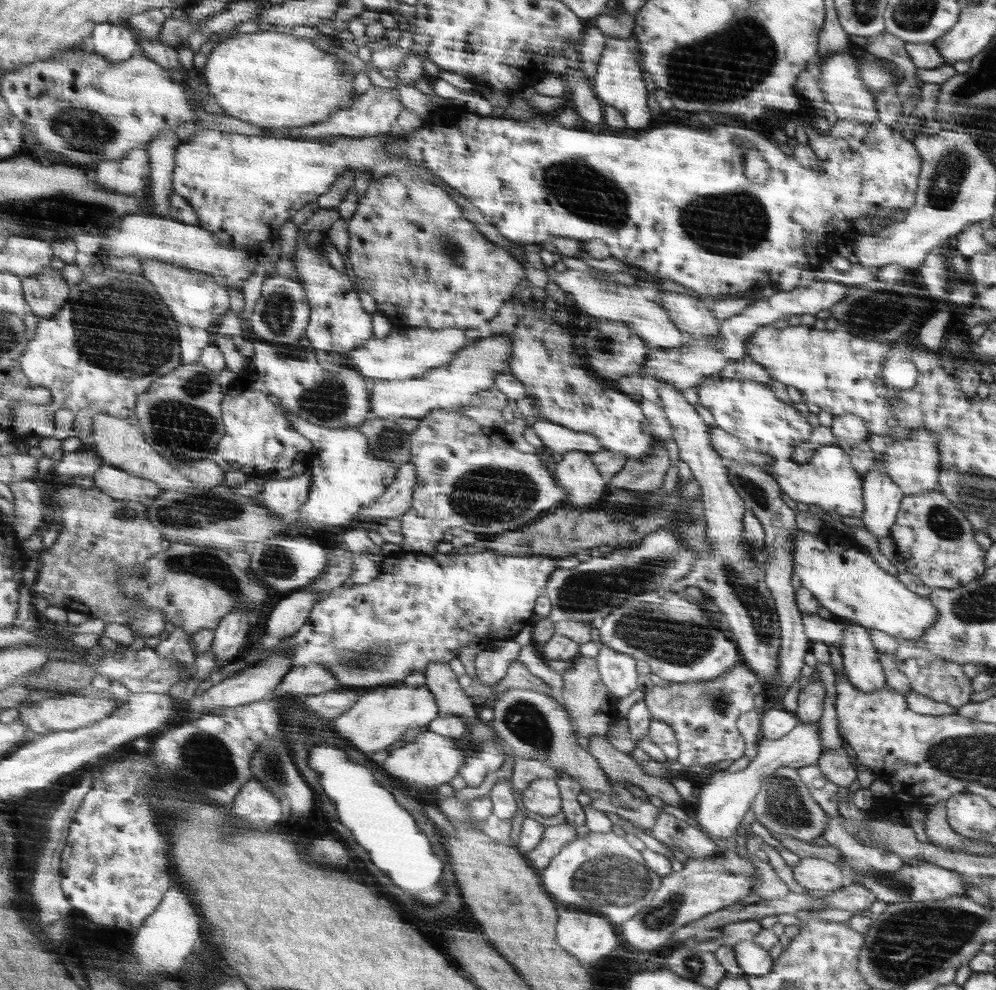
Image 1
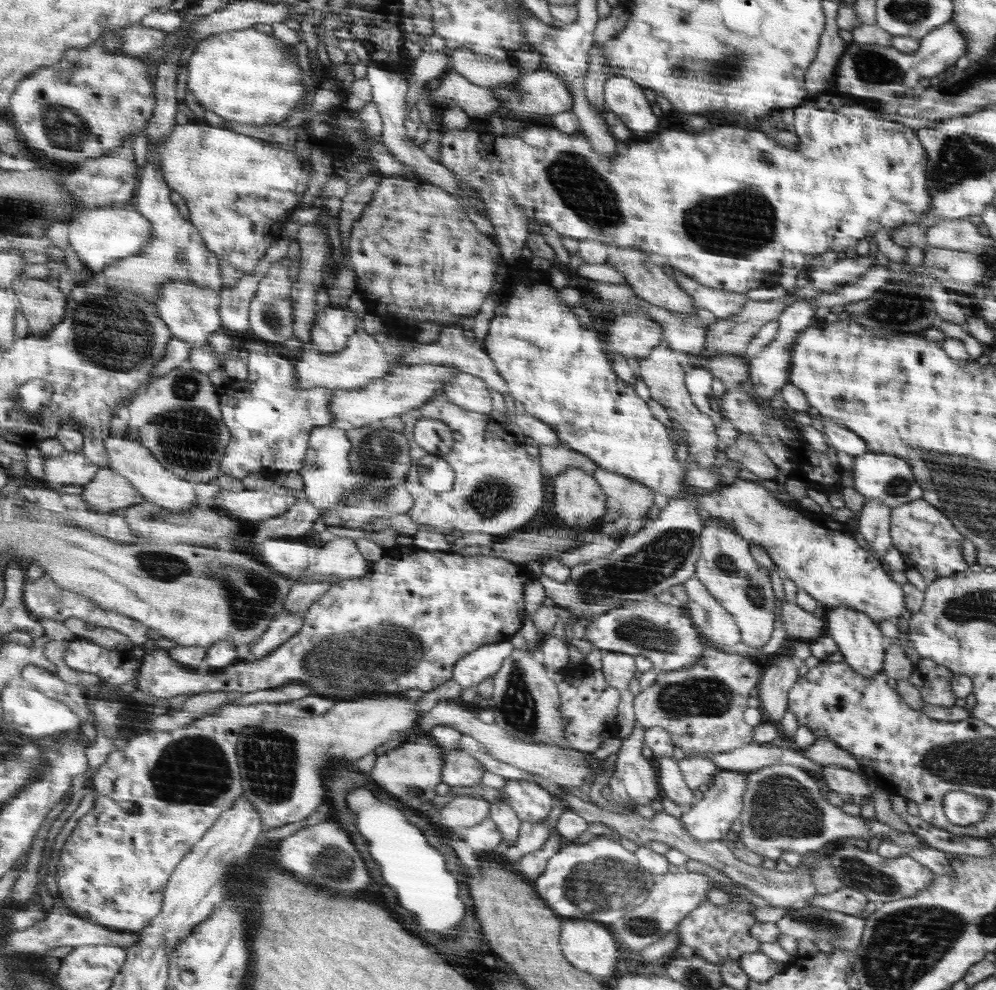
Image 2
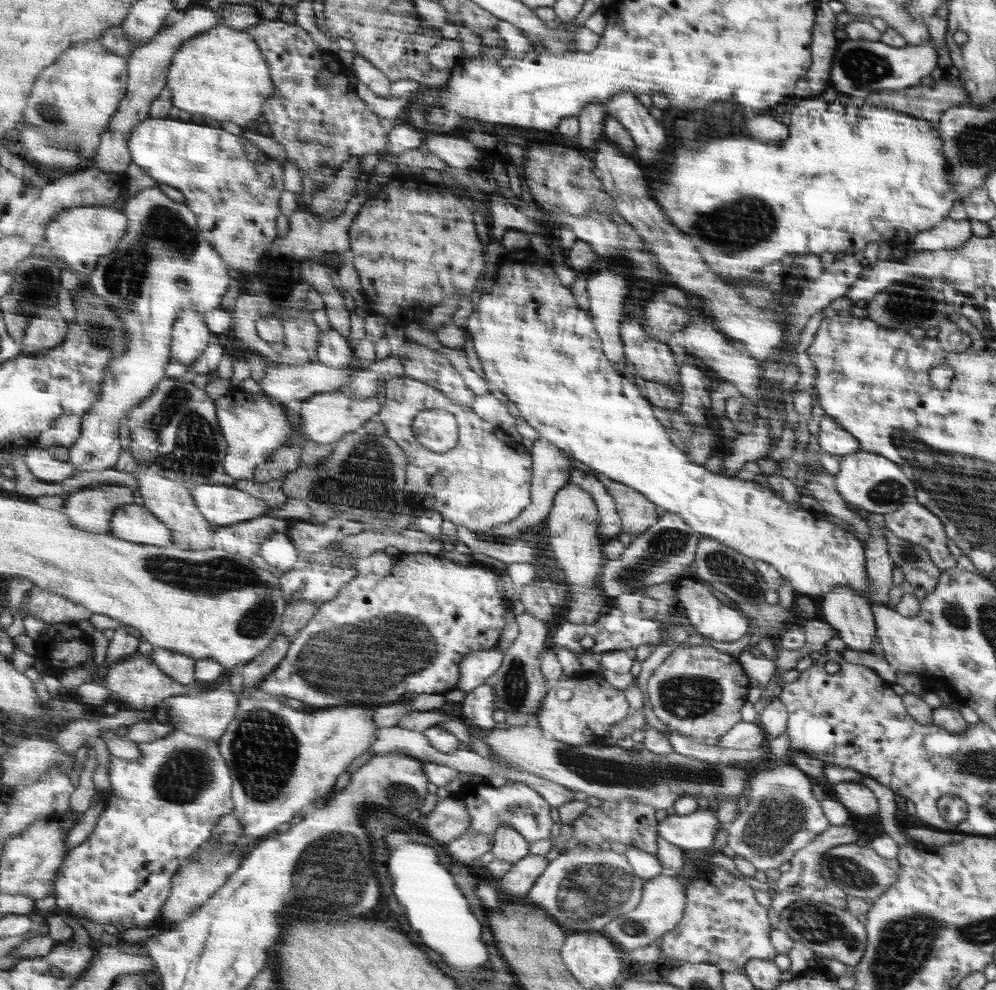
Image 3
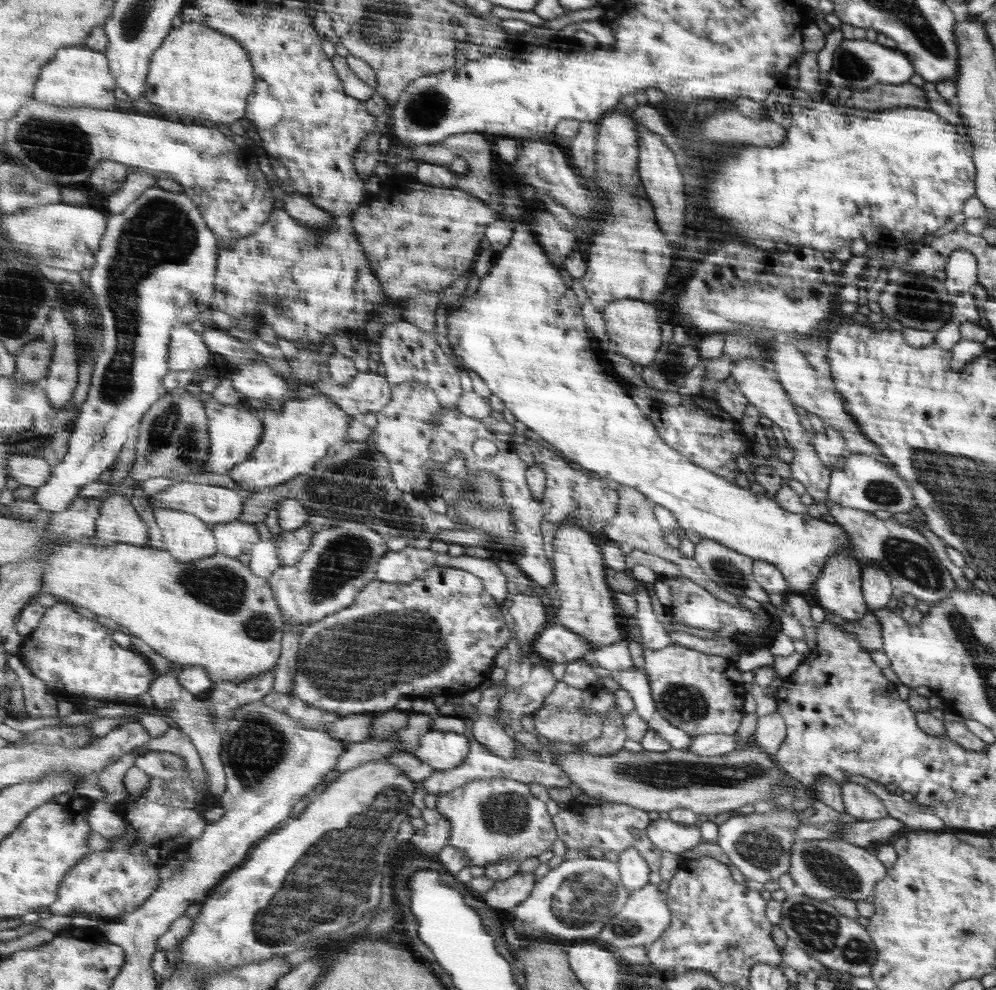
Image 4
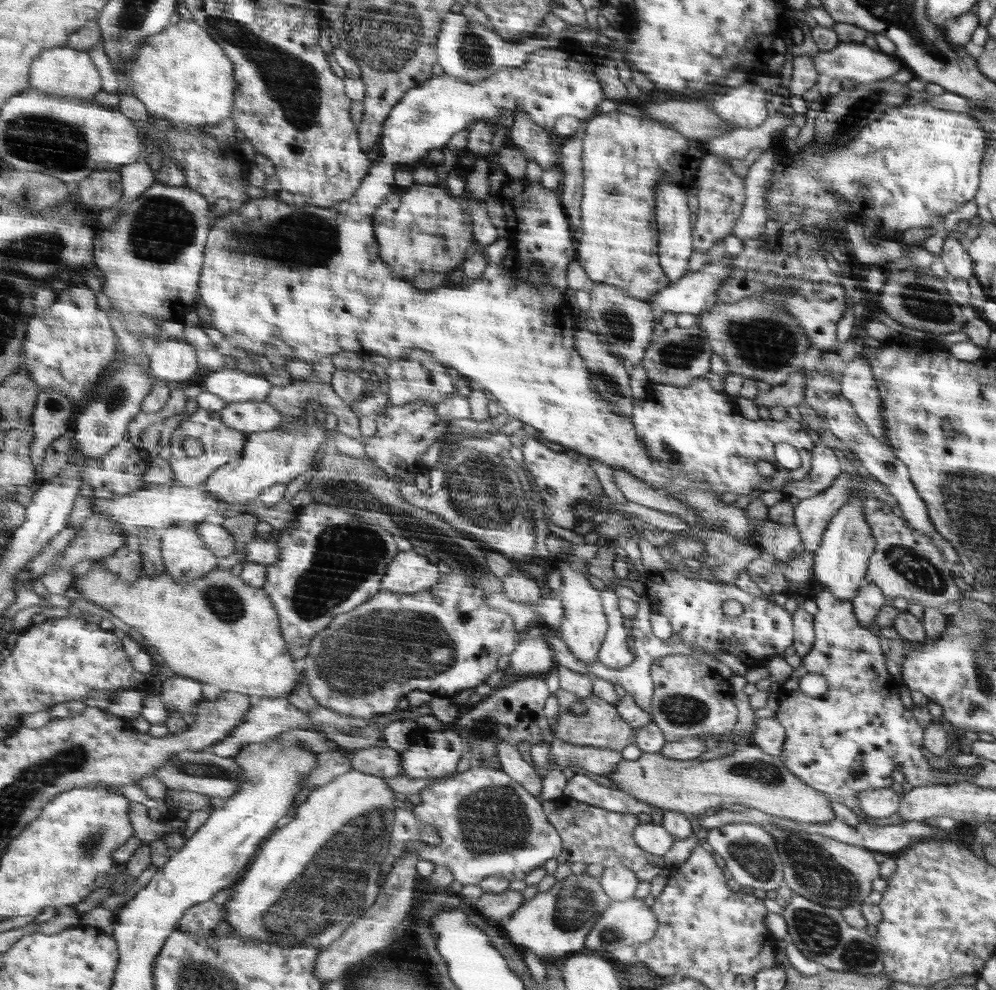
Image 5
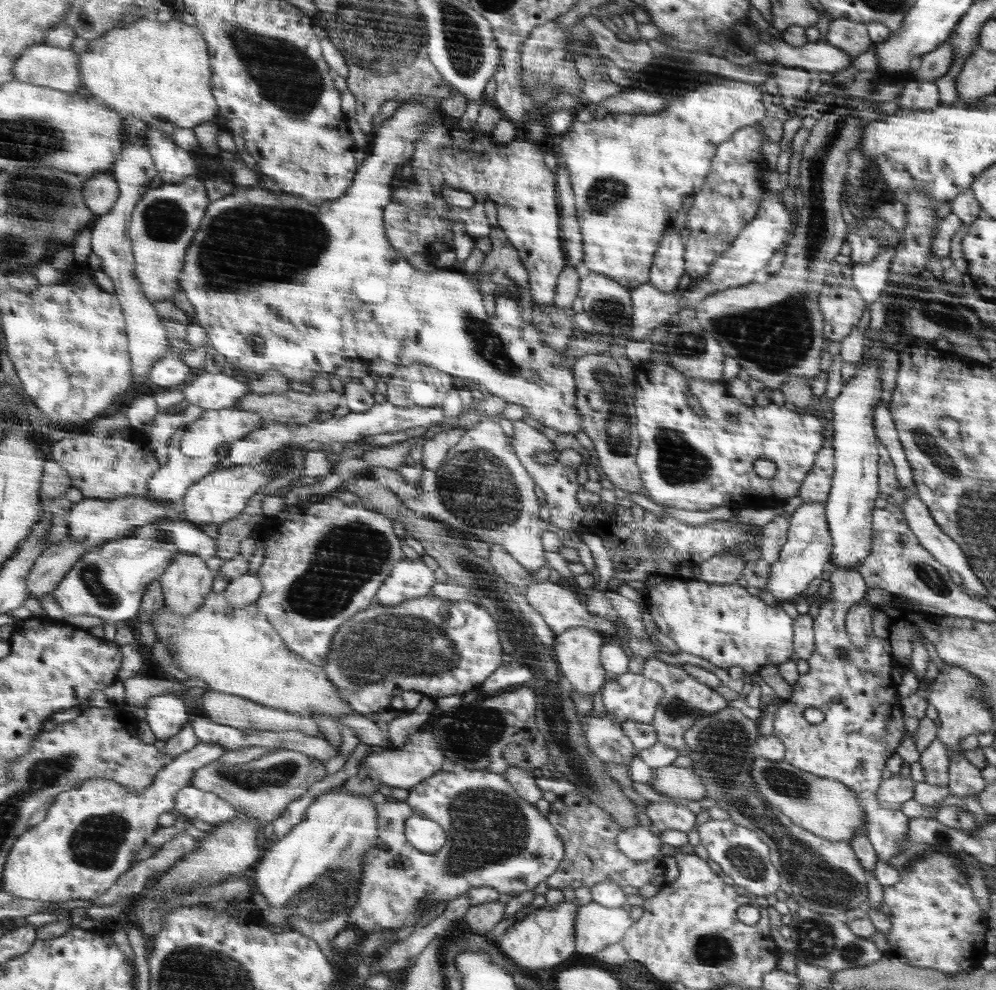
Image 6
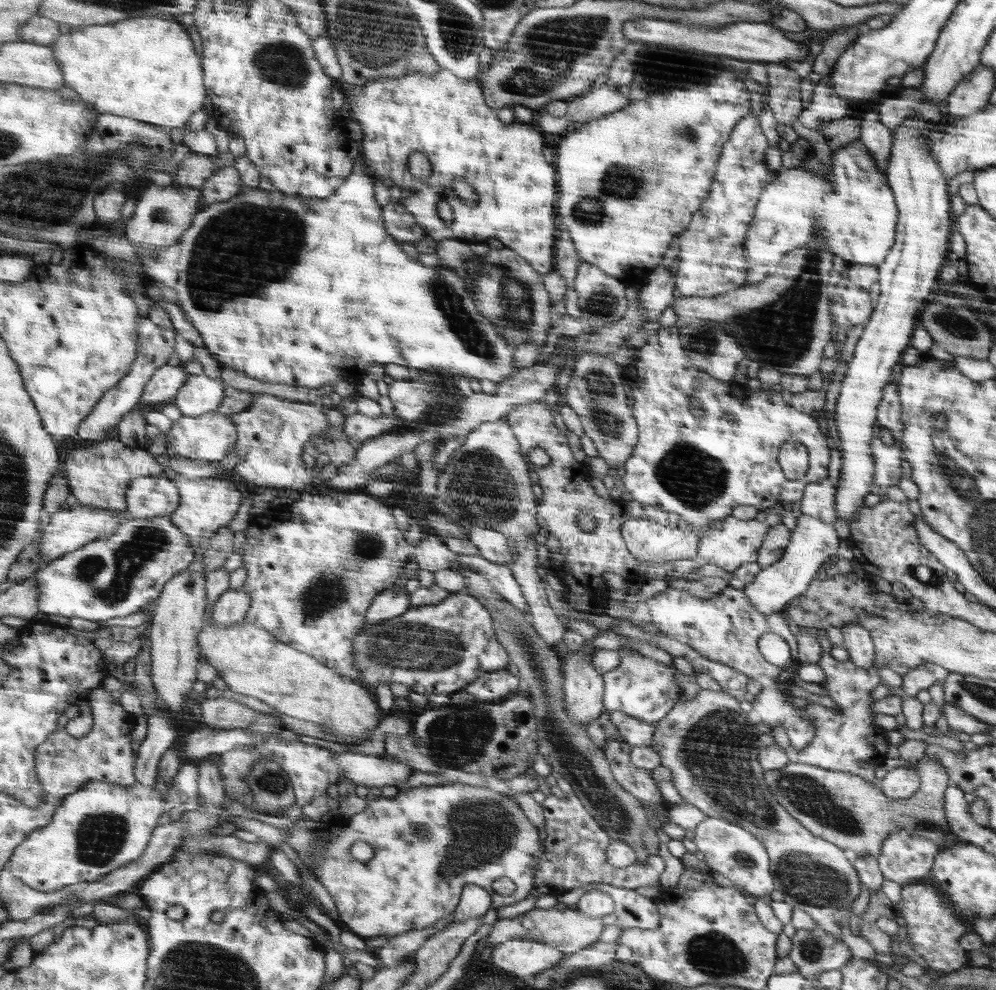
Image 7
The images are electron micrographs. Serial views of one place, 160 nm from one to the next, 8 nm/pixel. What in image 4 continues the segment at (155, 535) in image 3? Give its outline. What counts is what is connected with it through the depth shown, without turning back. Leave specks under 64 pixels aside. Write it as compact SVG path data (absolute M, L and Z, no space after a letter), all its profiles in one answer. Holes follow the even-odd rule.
M113 495L106 499L98 518L98 532L92 543L110 546L131 544L144 546L151 541L150 526L137 512L130 498Z

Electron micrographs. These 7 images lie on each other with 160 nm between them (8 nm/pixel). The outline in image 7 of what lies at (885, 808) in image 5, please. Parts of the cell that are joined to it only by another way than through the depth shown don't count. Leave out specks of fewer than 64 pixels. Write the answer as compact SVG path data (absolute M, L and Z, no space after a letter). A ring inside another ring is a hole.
M896 767L886 773L878 786L890 798L910 798L919 789L918 770L918 767Z

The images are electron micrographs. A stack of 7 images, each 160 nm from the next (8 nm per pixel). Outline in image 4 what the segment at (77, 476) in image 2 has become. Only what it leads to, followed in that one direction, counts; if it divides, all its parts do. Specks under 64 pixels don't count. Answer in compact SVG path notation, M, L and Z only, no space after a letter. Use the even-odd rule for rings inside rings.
M40 455L10 456L9 479L15 479L22 485L39 490L46 486L54 475L54 466L48 464L48 460Z

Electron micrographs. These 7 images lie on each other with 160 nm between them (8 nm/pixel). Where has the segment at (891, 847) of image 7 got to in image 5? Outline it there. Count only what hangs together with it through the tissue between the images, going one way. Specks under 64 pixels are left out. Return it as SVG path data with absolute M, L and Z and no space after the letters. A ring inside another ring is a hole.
M826 587L822 588L822 592L820 592L818 594L817 598L814 601L816 602L816 604L818 606L818 613L816 613L814 615L814 620L816 623L816 641L814 642L813 648L810 649L810 652L805 657L803 657L802 666L800 667L800 669L794 670L794 672L783 683L780 684L782 692L780 694L778 694L779 709L777 710L775 717L779 720L778 722L780 722L780 726L782 726L782 728L784 728L784 730L785 730L785 741L783 744L783 751L780 753L780 756L779 756L782 759L782 762L784 762L785 765L794 774L796 774L798 778L802 779L804 782L806 782L810 786L814 787L814 790L820 790L824 793L827 793L829 795L829 798L832 800L833 803L845 804L848 808L851 808L854 811L854 814L859 818L859 822L860 823L866 823L866 824L868 824L868 823L865 822L864 818L865 817L872 817L872 816L867 816L867 814L865 812L861 811L861 807L858 806L858 803L857 803L857 794L861 793L863 790L874 790L874 789L881 789L882 787L890 787L890 784L892 784L892 772L894 772L894 768L896 768L896 766L900 766L900 768L902 768L902 772L904 773L904 776L905 776L905 781L909 782L914 787L928 786L928 785L936 786L936 785L940 785L940 784L952 785L952 784L957 784L960 782L973 782L973 779L976 777L976 772L980 768L978 765L972 766L970 768L966 768L966 767L959 768L952 763L952 765L949 769L932 770L932 768L930 768L930 764L928 764L928 762L926 762L926 758L924 758L924 754L922 754L922 742L925 742L925 740L922 740L922 728L920 728L921 724L916 722L916 718L912 718L912 712L906 712L906 708L904 708L904 706L902 706L902 702L900 702L900 698L898 698L898 696L896 696L896 692L894 692L894 688L892 688L892 686L882 686L882 684L888 684L888 682L890 682L890 680L892 680L892 676L890 676L890 674L888 674L888 670L886 670L886 664L884 664L884 662L886 662L886 658L884 658L884 654L882 654L883 650L880 650L880 645L881 645L880 638L876 638L876 636L872 636L872 631L864 630L864 628L860 628L860 626L858 626L858 618L857 618L857 615L855 614L855 610L853 609L852 601L850 601L850 599L846 599L846 601L836 599L836 597L834 597L833 592L830 591L830 589L826 589ZM810 673L821 674L827 680L827 686L828 687L826 689L826 692L824 694L822 694L822 696L818 696L818 698L810 698L809 696L806 696L806 694L802 694L802 692L800 692L800 688L798 688L800 678L802 678L802 676L804 676L804 674L810 674Z

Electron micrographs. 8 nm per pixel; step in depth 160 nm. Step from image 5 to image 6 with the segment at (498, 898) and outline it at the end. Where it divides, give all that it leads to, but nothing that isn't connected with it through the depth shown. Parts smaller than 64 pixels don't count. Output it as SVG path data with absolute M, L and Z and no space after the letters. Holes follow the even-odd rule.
M498 899L494 902L470 905L462 921L474 935L486 936L503 920L504 909L505 906Z

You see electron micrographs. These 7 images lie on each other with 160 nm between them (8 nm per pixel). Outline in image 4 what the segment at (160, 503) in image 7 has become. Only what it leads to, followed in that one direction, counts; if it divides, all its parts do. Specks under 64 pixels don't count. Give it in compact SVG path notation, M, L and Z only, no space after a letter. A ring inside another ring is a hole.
M210 399L207 409L210 415L210 442L212 442L212 455L208 457L202 472L228 475L240 463L248 461L254 449L258 447L264 433L264 422L255 412L240 412L238 405L224 405L216 399Z

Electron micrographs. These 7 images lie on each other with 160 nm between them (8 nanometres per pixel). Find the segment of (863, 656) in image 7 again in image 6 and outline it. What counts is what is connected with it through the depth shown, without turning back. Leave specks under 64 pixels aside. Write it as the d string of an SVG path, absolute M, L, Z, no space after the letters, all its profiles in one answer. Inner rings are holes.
M858 601L846 618L847 634L855 647L865 647L873 632L873 607L868 601Z

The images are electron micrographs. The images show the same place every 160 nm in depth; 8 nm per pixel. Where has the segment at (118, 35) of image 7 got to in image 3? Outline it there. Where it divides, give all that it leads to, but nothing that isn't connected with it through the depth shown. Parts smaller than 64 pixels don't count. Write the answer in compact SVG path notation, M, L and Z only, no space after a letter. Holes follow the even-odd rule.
M223 25L198 35L181 48L170 69L167 86L171 90L173 105L179 109L218 121L230 120L241 127L250 125L254 118L262 115L266 98L275 92L270 66L258 43L245 30Z

